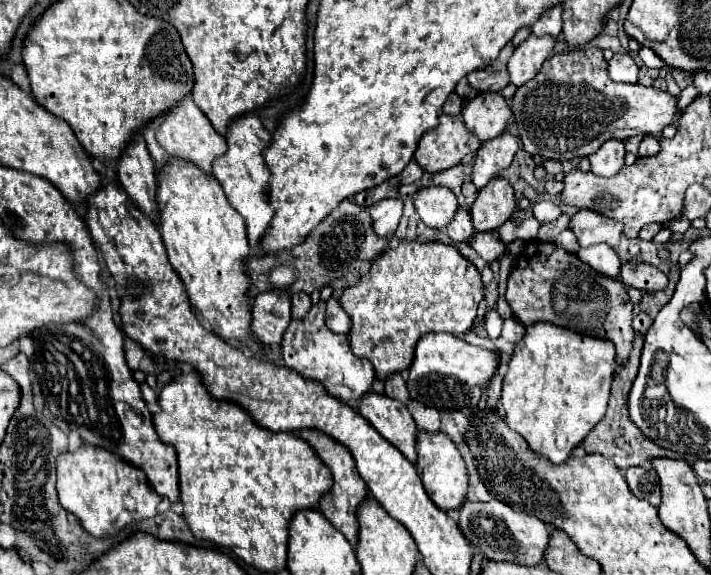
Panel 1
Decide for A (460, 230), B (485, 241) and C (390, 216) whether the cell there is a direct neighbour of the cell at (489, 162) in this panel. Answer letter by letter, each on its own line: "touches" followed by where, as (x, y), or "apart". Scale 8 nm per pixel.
A: apart
B: apart
C: apart

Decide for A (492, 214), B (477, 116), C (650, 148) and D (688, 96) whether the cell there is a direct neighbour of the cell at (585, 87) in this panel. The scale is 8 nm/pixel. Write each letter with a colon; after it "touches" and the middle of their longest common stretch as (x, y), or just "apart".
A: apart
B: touches (511, 110)
C: touches (653, 135)
D: touches (678, 104)

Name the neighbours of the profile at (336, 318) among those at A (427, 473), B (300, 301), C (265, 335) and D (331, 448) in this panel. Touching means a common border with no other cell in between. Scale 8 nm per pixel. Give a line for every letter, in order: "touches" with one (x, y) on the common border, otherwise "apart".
A: apart
B: apart
C: apart
D: apart

